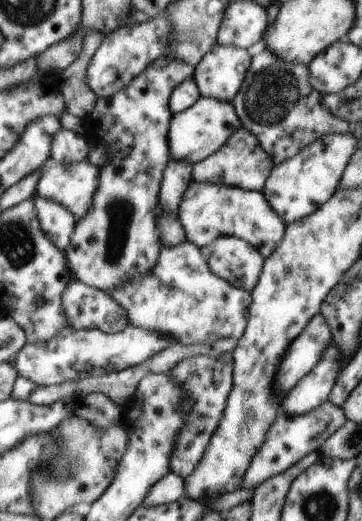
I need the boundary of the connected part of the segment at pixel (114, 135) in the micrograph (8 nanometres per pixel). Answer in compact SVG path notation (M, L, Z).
M172 56L158 57L115 95L110 98L97 97L92 112L83 122L86 131L82 136L84 139L92 138L98 144L102 142L101 146L108 154L108 161L98 166L98 188L94 200L86 216L76 221L70 244L63 250L73 280L104 292L115 289L116 285L126 285L128 281L135 281L136 277L147 276L156 266L162 250L158 227L155 225L158 194L162 188L163 170L170 160L168 126L172 114L169 111L169 96L180 82L192 74L193 68L180 59Z

